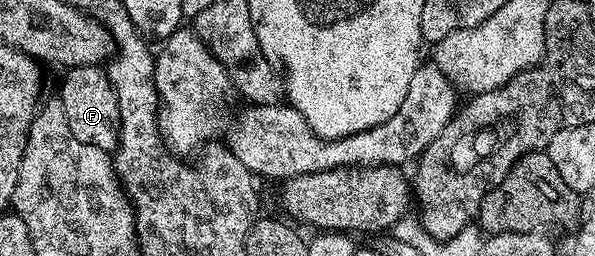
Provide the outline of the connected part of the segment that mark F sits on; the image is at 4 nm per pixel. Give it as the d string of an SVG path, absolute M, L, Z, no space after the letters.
M73 66L65 74L68 75L60 86L58 101L66 112L70 132L74 132L82 144L115 151L115 146L122 142L122 111L107 73L100 66Z

